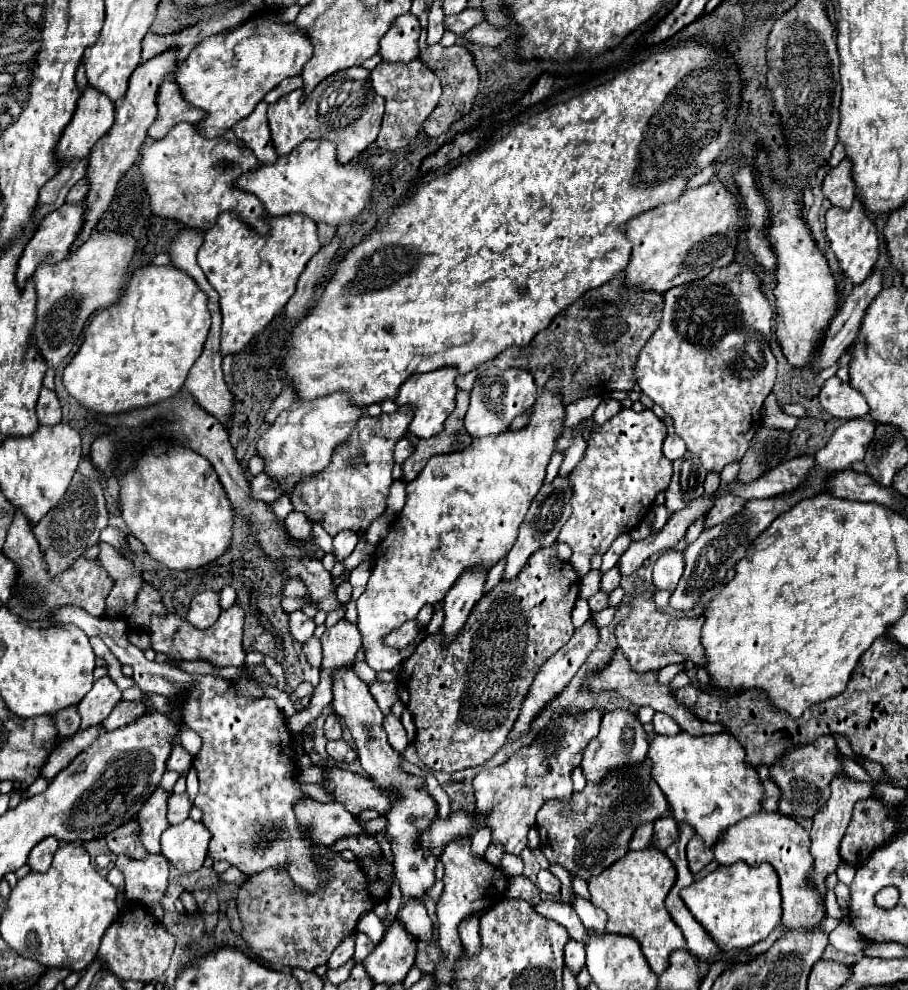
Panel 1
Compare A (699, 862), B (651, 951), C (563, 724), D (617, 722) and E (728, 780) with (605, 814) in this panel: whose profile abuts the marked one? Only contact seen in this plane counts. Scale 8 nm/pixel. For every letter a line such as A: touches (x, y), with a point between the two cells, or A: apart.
A: apart
B: touches (608, 867)
C: touches (549, 800)
D: touches (614, 771)
E: touches (657, 784)

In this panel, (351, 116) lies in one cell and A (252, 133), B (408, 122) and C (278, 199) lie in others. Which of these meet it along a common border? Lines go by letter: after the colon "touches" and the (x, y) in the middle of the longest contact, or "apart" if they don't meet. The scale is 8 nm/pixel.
A: touches (269, 131)
B: touches (384, 104)
C: touches (321, 139)

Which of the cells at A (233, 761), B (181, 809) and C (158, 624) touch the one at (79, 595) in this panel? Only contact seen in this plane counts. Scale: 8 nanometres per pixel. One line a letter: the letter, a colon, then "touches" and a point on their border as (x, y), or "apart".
A: touches (80, 608)
B: apart
C: apart

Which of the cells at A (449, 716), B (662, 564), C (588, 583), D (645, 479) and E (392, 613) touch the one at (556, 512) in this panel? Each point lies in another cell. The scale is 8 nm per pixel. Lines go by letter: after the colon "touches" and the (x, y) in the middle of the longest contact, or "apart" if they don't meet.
A: touches (526, 562)
B: apart
C: apart
D: touches (571, 508)
E: touches (522, 521)

